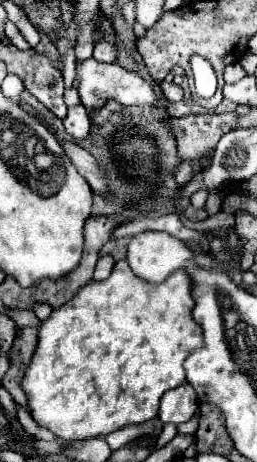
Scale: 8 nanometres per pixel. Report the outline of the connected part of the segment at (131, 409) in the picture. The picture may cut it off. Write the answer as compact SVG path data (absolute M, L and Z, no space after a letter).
M118 260L110 278L104 282L96 282L90 280L84 288L78 290L78 294L64 304L62 308L54 310L50 314L50 318L46 318L42 322L40 334L38 334L38 346L34 352L34 358L26 370L26 376L22 380L22 388L28 396L30 402L30 410L32 410L32 418L40 424L50 428L58 438L62 440L88 440L88 438L98 438L98 436L106 436L114 430L120 430L128 424L144 424L148 420L154 420L158 416L158 402L162 398L162 394L166 390L172 390L180 384L186 382L186 372L182 368L186 356L190 356L190 352L194 352L196 348L202 348L202 330L198 328L198 324L194 324L192 320L192 310L194 310L194 296L190 292L192 284L190 278L186 276L186 272L178 270L172 276L168 276L164 282L160 284L150 284L146 280L142 280L140 276L134 276L134 272L130 272L130 266L126 264L126 260Z

